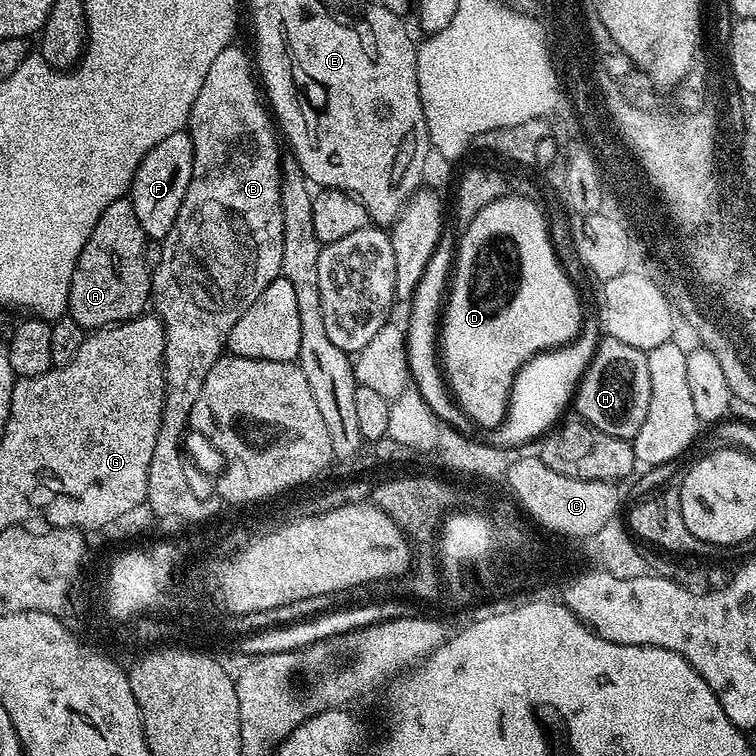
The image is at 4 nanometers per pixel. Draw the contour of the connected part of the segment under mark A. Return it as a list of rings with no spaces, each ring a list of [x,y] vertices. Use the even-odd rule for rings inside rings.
[[[131,199],[115,200],[110,202],[110,206],[106,206],[106,210],[102,210],[98,222],[94,222],[94,230],[90,230],[86,246],[82,246],[82,254],[76,263],[68,291],[67,315],[72,316],[74,322],[78,322],[78,326],[86,330],[111,328],[114,324],[125,324],[127,320],[133,320],[149,307],[152,277],[144,264],[145,239],[142,226],[138,226],[138,214],[134,214]]]

